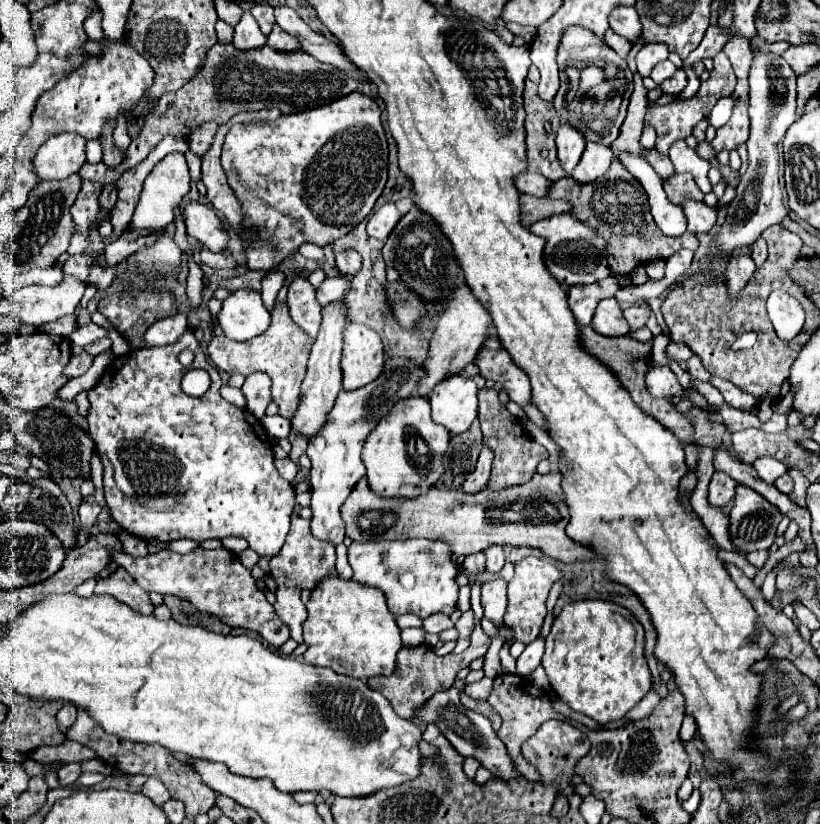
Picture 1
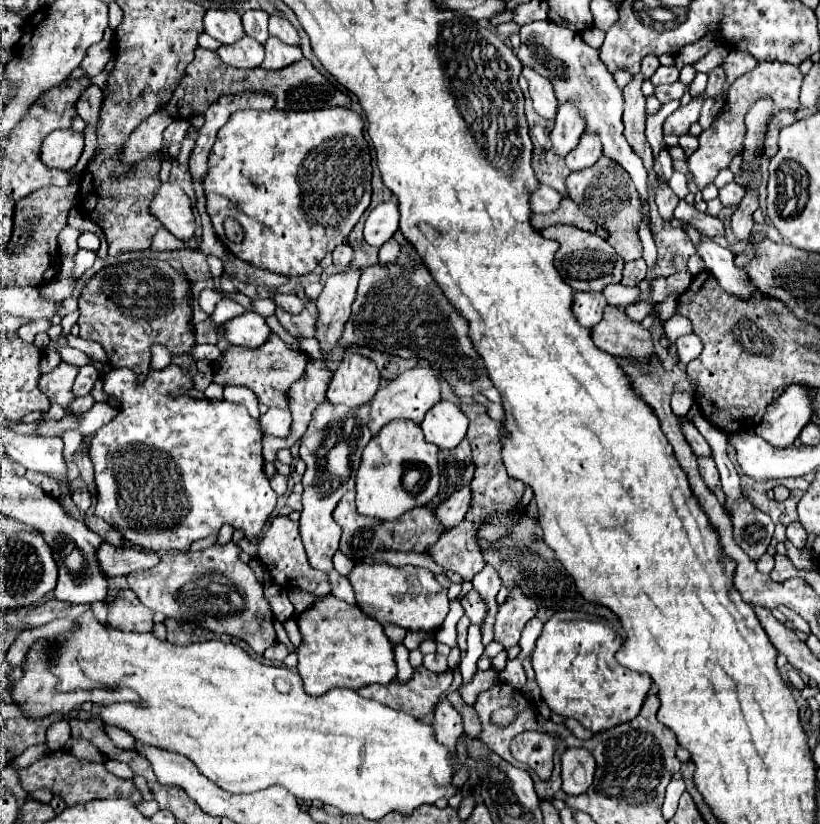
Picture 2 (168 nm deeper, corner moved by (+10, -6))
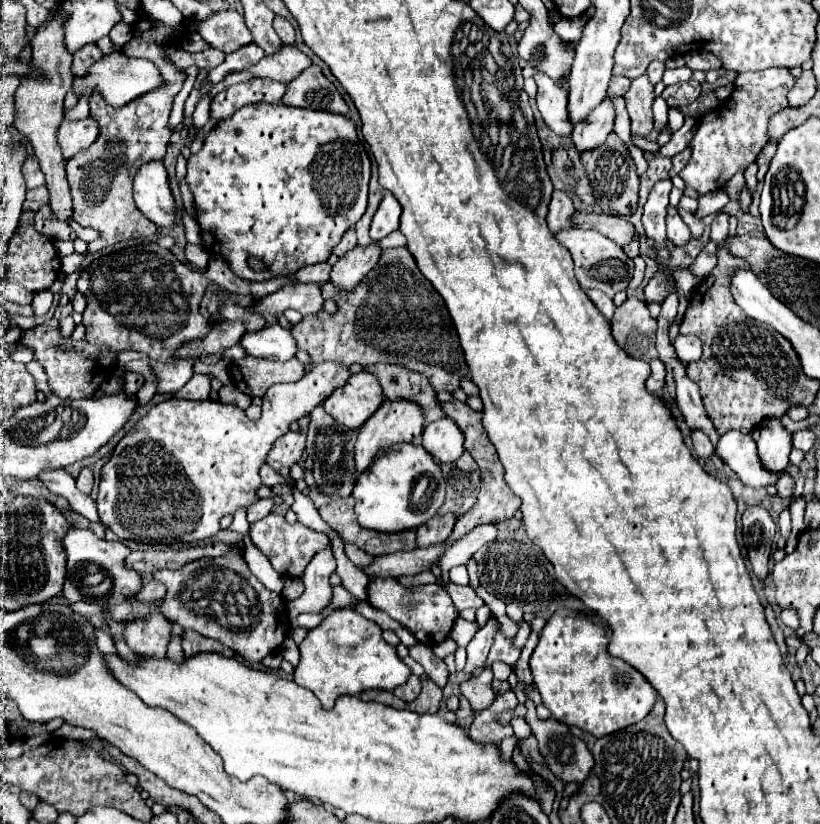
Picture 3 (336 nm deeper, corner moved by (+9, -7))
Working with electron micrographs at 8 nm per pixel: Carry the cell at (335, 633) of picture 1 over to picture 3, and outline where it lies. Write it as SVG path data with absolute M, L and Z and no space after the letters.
M342 608L324 618L318 628L312 628L300 646L300 664L294 670L294 680L312 690L322 708L330 710L338 696L360 694L364 690L380 688L394 690L410 678L412 670L398 658L396 648L386 644L382 630L372 620L364 618L352 608Z

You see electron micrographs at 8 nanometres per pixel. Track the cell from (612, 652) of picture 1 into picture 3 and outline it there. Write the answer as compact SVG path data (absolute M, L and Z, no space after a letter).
M559 609L542 628L540 642L530 656L530 670L544 706L558 722L578 726L594 738L640 722L658 696L636 668L610 656L606 646L608 636L602 626L585 615L579 618L568 609Z

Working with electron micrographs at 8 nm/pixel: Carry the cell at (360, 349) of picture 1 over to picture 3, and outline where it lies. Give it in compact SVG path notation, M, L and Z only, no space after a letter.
M360 372L350 376L348 384L334 390L324 400L324 410L338 424L346 428L360 428L382 404L384 392L370 372Z

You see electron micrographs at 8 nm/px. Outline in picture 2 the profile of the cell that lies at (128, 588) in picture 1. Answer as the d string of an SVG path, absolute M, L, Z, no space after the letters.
M119 591L113 601L107 603L109 625L123 631L147 633L153 629L153 613L133 595L133 591Z

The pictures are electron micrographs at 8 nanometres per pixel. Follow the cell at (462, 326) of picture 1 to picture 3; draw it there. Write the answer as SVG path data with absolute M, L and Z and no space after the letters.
M384 400L382 408L376 412L374 418L366 420L366 424L360 428L356 444L354 444L354 480L372 464L372 460L378 456L380 448L386 450L394 444L412 442L414 436L422 432L422 414L418 412L418 404L410 404L408 400Z

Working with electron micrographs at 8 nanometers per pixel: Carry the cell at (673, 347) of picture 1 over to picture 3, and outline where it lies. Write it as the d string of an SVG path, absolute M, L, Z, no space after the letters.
M688 334L688 336L678 336L674 340L674 348L676 348L676 354L678 358L684 362L684 364L690 364L690 362L696 362L700 356L702 356L702 342L694 336L694 334Z

